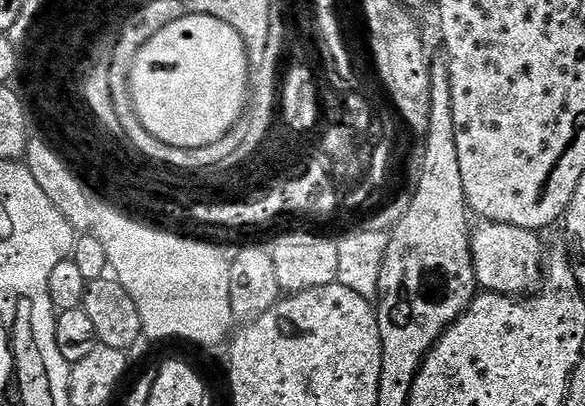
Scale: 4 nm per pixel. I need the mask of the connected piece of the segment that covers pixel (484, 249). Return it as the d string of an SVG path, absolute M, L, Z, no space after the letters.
M487 221L479 225L481 227L477 231L475 228L471 236L472 264L477 284L488 293L513 297L527 296L542 279L542 264L546 259L546 250L544 251L543 245L540 244L541 236L518 225Z

